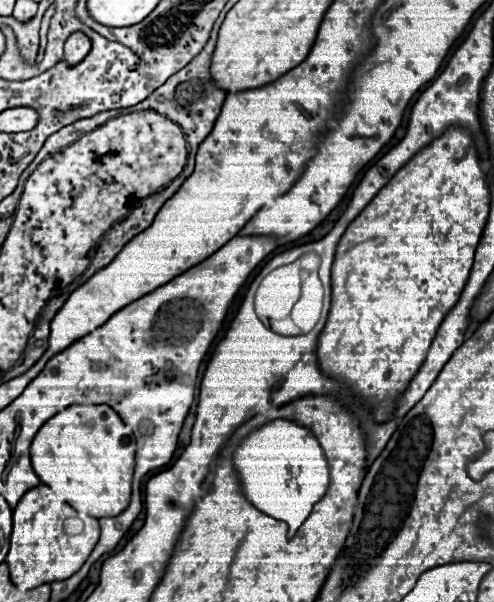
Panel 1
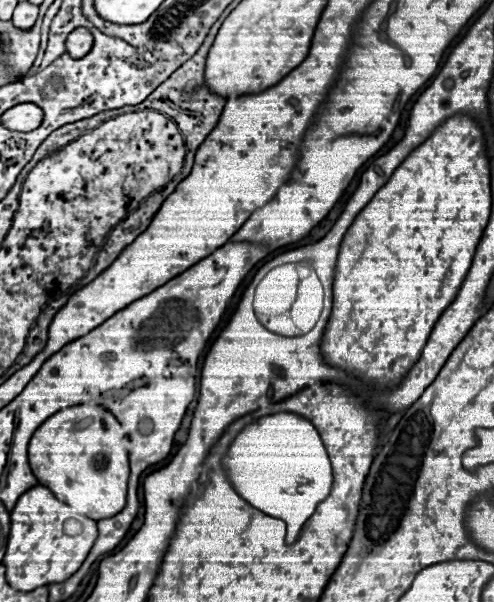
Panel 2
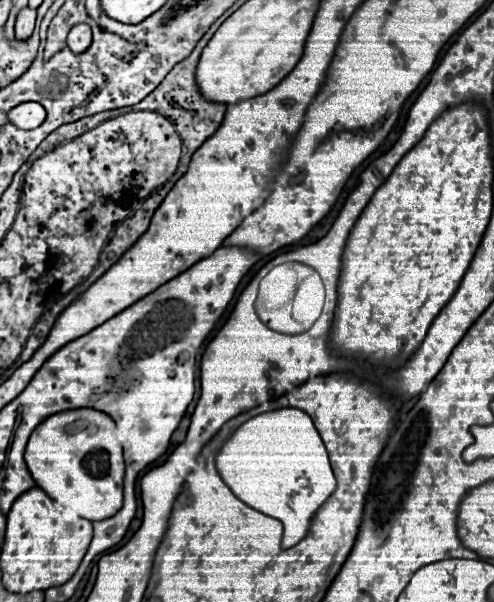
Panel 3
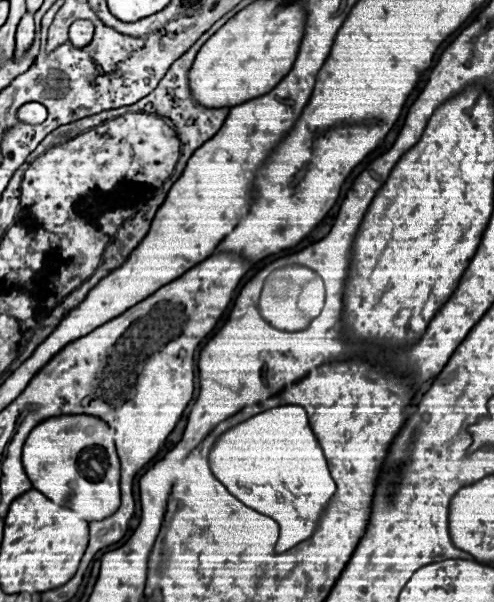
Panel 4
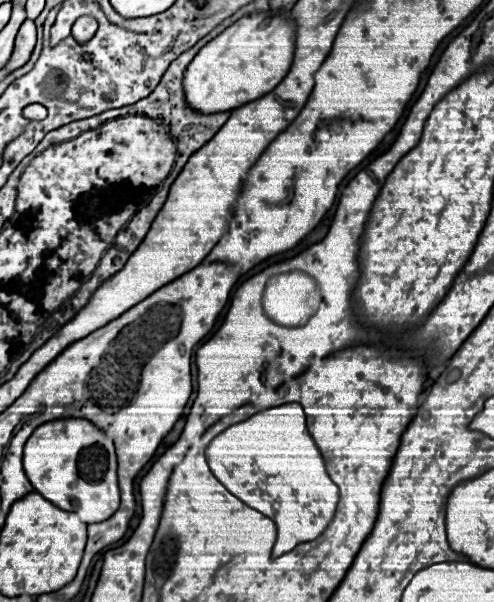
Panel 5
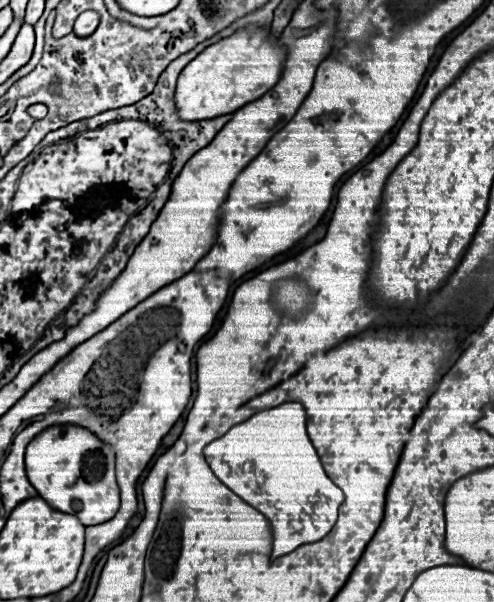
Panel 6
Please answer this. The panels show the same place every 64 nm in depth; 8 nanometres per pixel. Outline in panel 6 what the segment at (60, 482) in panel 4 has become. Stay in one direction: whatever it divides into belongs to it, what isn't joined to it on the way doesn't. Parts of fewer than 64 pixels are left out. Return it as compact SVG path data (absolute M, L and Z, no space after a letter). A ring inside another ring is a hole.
M58 424L42 430L26 446L26 474L38 496L52 508L74 514L84 526L102 524L118 512L114 448L78 424Z

